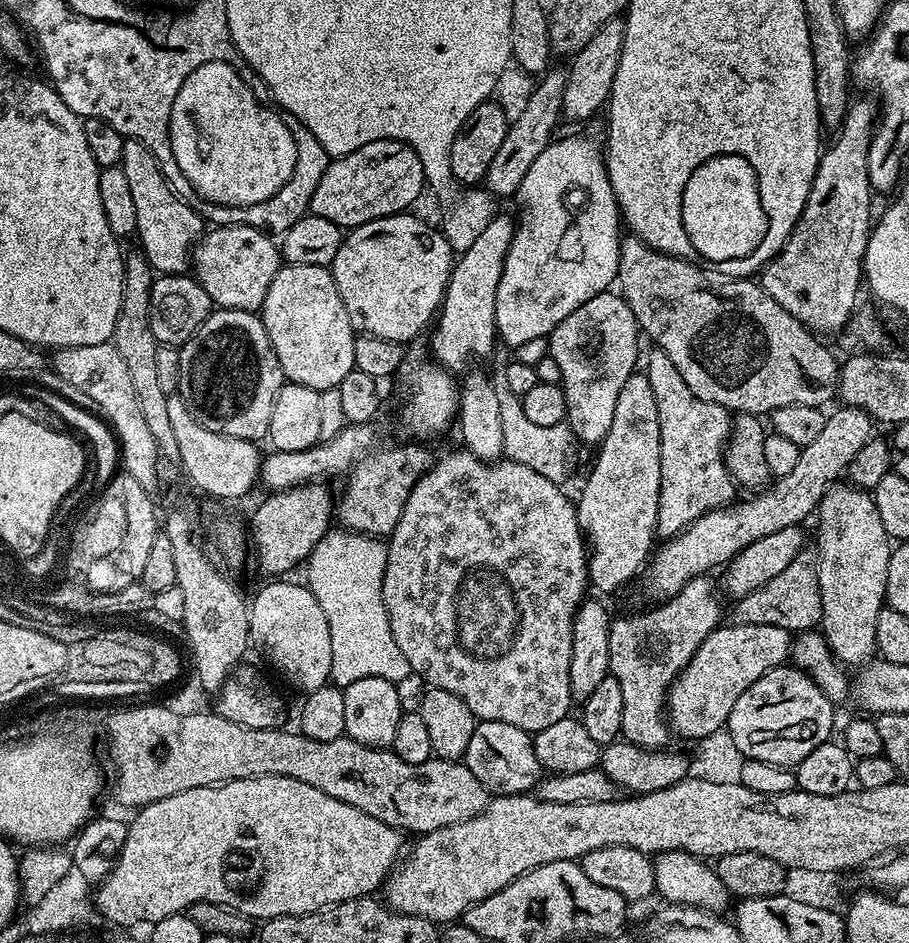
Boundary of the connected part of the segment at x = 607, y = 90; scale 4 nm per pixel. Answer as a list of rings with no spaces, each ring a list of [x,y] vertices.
[[[617,18],[606,22],[598,30],[590,42],[583,46],[580,52],[571,57],[566,90],[562,94],[561,113],[563,119],[588,120],[604,103],[609,103],[616,87],[618,74],[618,58],[622,58],[622,42],[624,41],[624,21]]]

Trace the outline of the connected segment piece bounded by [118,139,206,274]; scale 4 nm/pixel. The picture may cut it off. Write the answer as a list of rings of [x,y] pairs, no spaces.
[[[125,139],[122,158],[118,167],[126,174],[126,183],[134,198],[134,210],[138,213],[136,232],[140,236],[139,251],[148,259],[148,265],[156,274],[184,274],[189,271],[190,257],[196,241],[204,235],[206,222],[192,206],[180,199],[160,172],[160,164],[142,146],[142,142]]]

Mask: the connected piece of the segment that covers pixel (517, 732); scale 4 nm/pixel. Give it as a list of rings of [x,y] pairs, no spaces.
[[[481,720],[471,735],[462,762],[491,795],[525,795],[531,793],[544,776],[544,769],[538,762],[532,742],[533,737],[520,727],[506,722]]]

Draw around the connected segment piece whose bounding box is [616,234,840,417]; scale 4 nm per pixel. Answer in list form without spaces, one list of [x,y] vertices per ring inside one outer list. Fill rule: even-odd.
[[[628,234],[620,242],[618,266],[619,295],[630,306],[641,333],[653,341],[678,366],[682,382],[711,404],[728,409],[729,413],[745,412],[763,417],[782,406],[806,406],[823,409],[838,396],[840,364],[836,356],[808,331],[808,327],[790,314],[752,278],[720,278],[706,268],[688,260],[654,250],[645,240]]]

